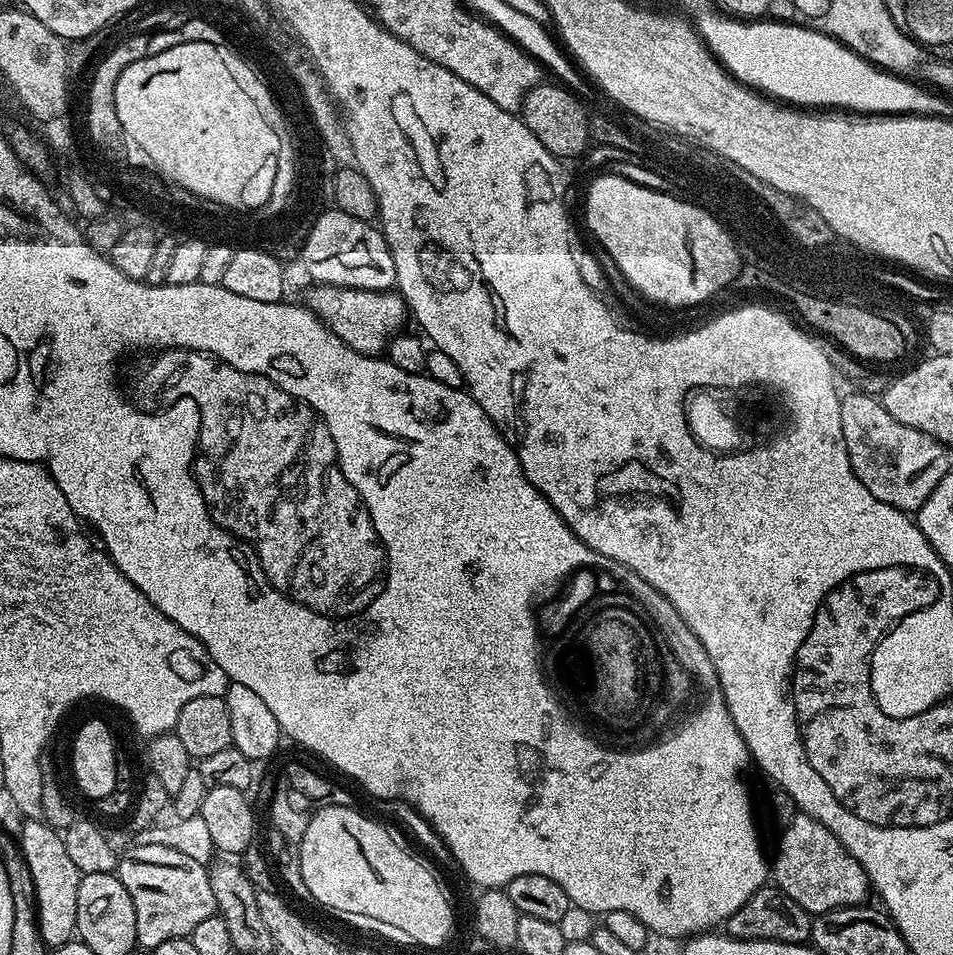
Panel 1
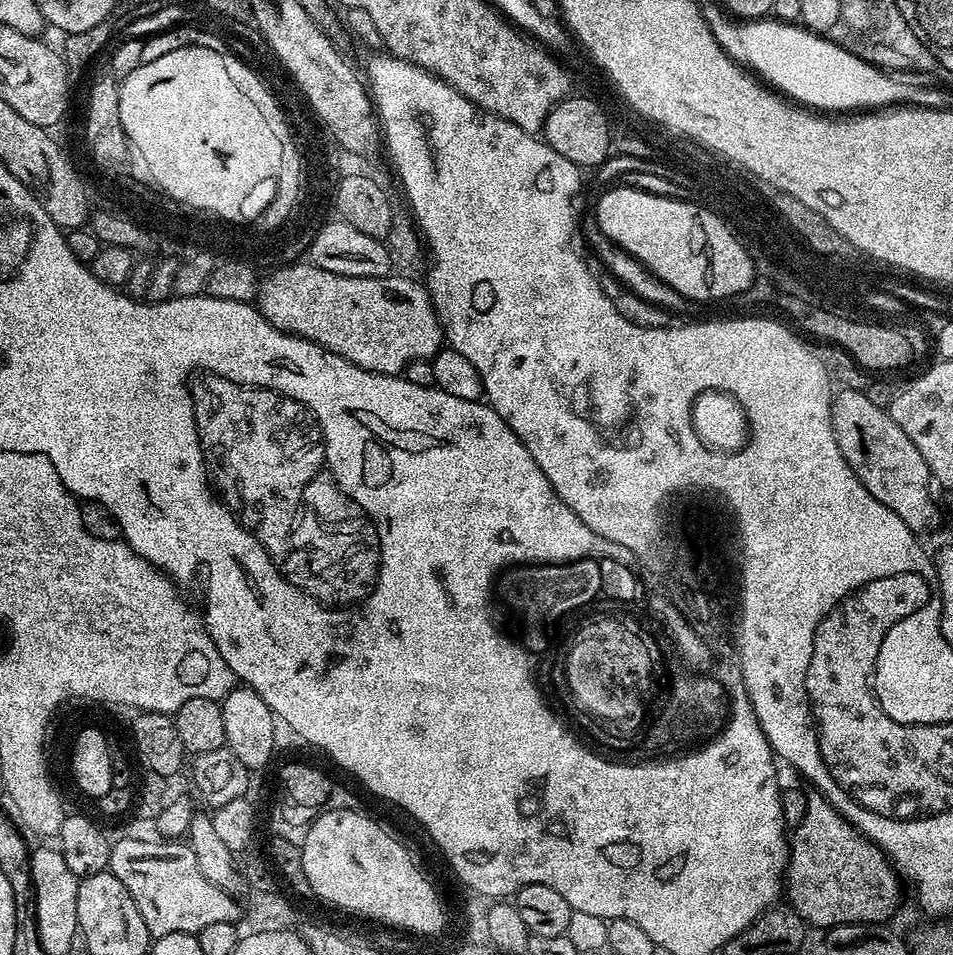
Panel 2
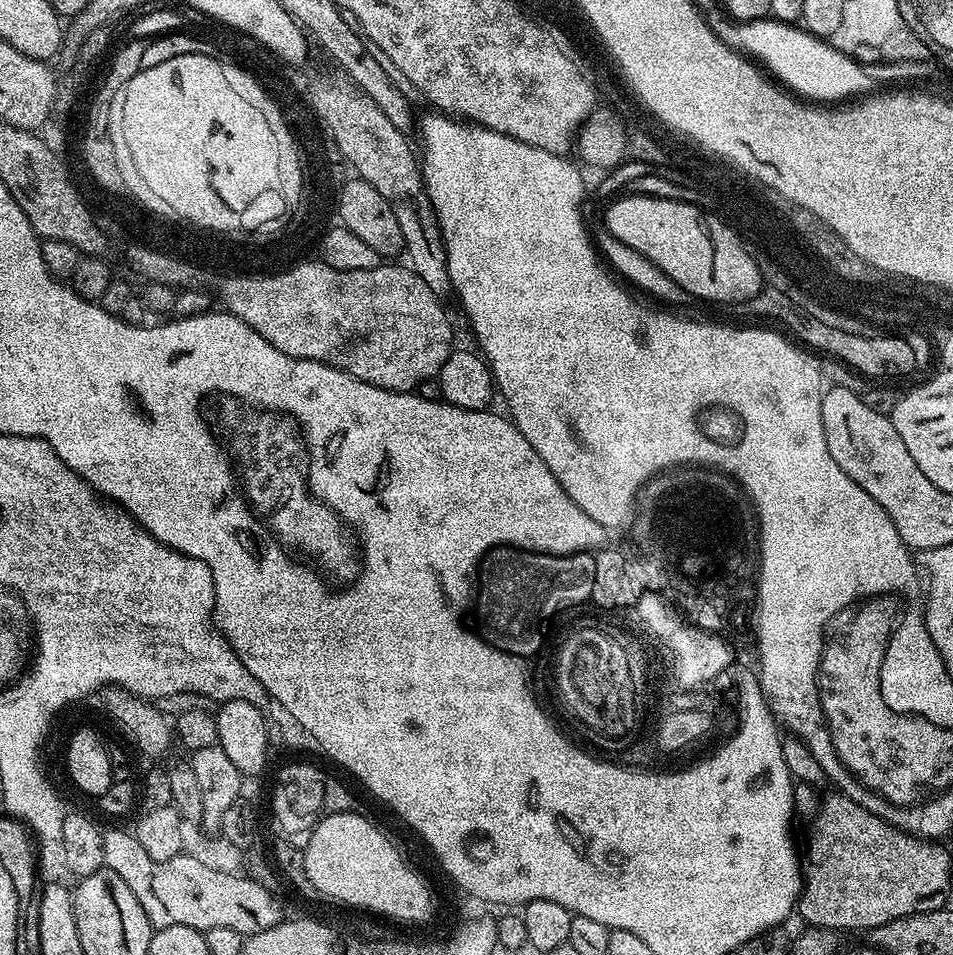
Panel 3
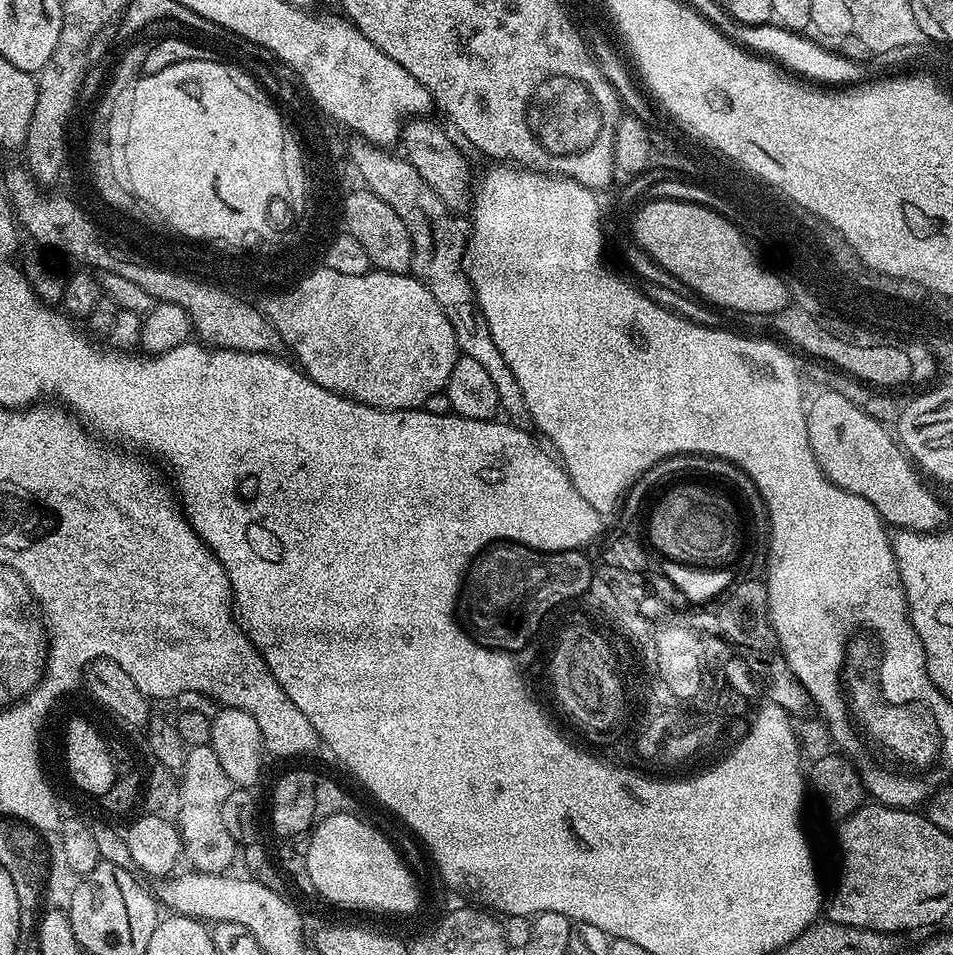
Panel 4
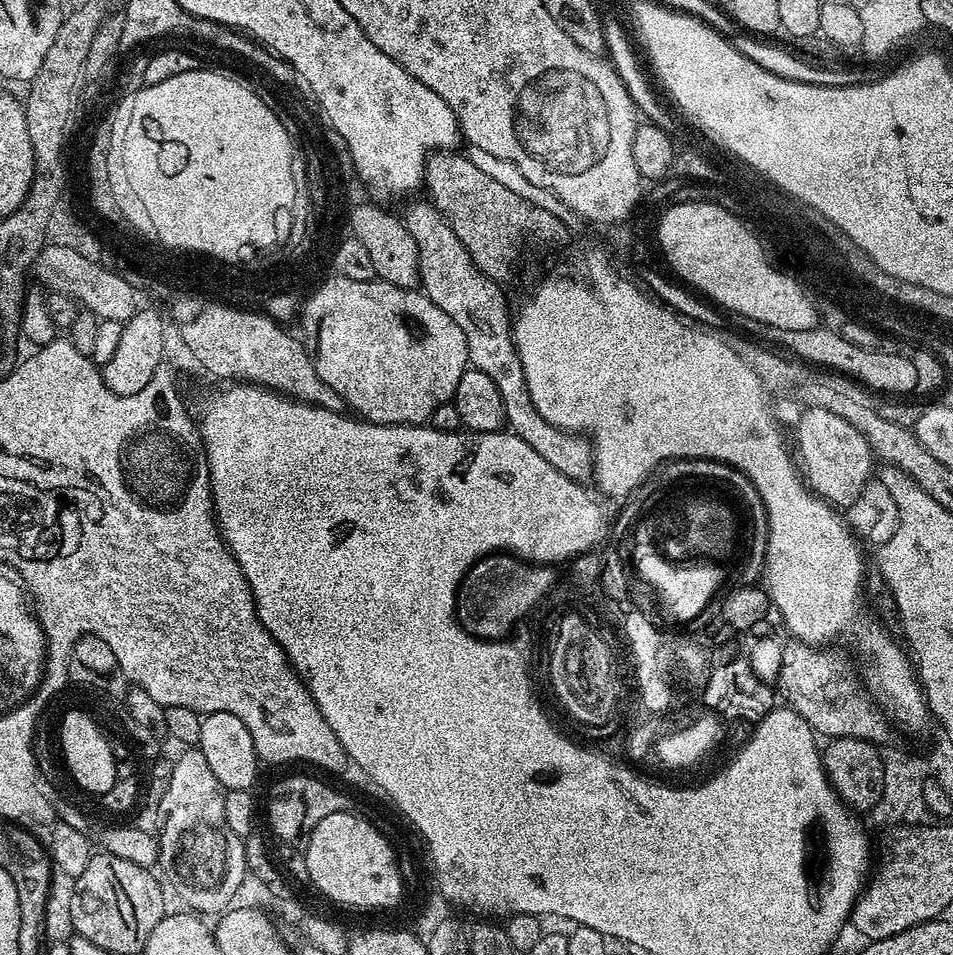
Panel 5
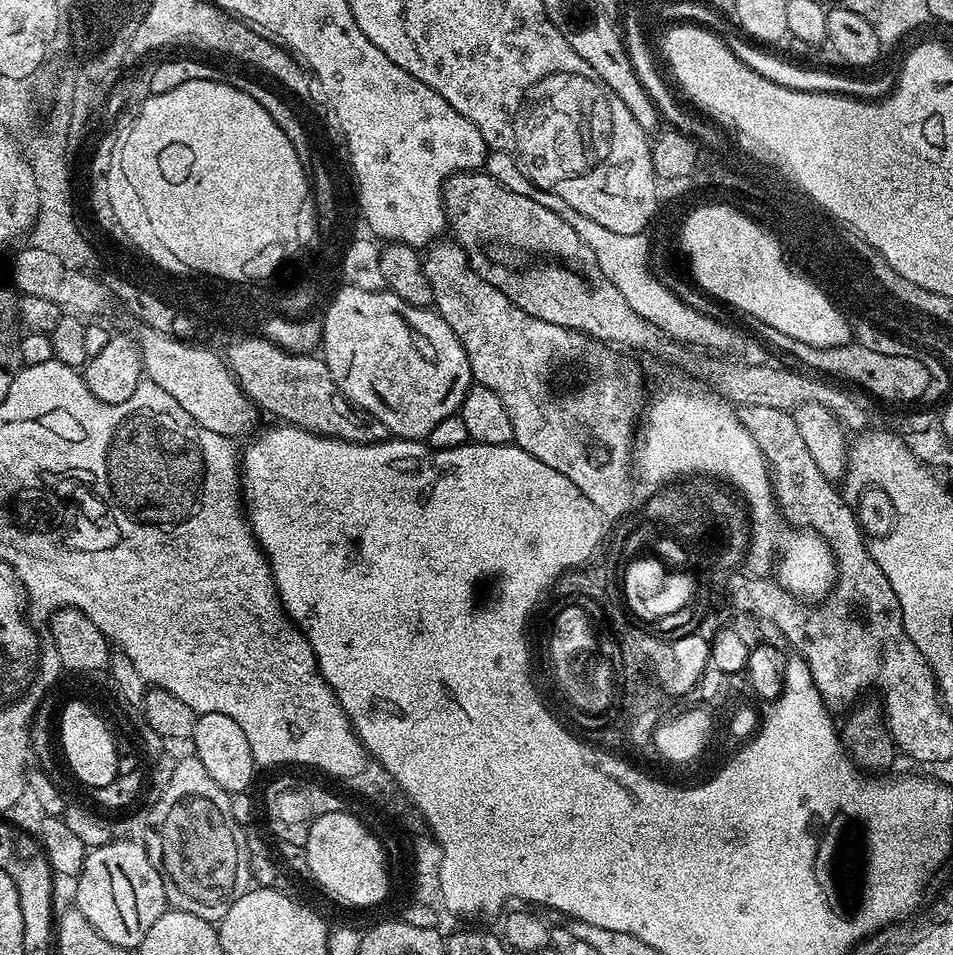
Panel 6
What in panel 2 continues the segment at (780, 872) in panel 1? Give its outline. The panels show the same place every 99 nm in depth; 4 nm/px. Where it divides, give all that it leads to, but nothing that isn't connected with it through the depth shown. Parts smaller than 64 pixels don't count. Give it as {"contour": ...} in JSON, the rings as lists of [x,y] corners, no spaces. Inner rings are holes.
{"contour":[[[815,790],[809,791],[809,796],[804,800],[804,817],[796,824],[796,833],[791,833],[790,847],[788,849],[788,859],[786,861],[786,896],[788,892],[787,903],[802,917],[805,925],[812,924],[819,930],[827,930],[838,926],[839,924],[884,924],[896,912],[896,907],[900,904],[900,884],[902,885],[901,877],[898,875],[893,863],[880,851],[879,846],[872,843],[867,836],[858,831],[850,821],[842,818],[842,814],[827,800],[821,792]]]}

